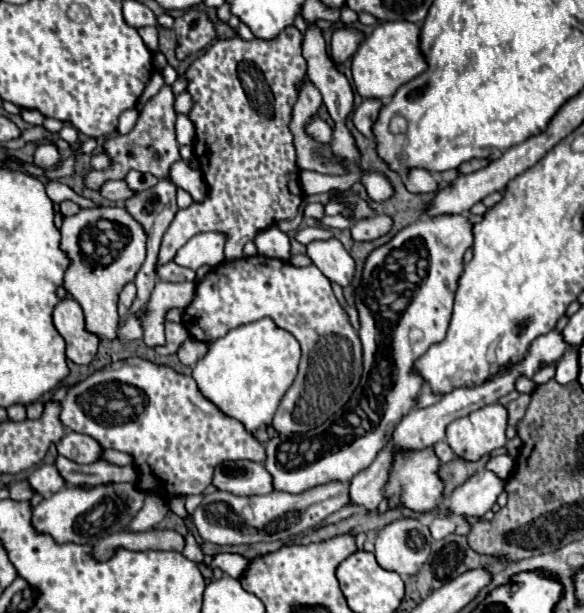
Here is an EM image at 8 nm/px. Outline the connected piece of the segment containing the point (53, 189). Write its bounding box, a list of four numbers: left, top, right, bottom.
[46,182,98,208]

